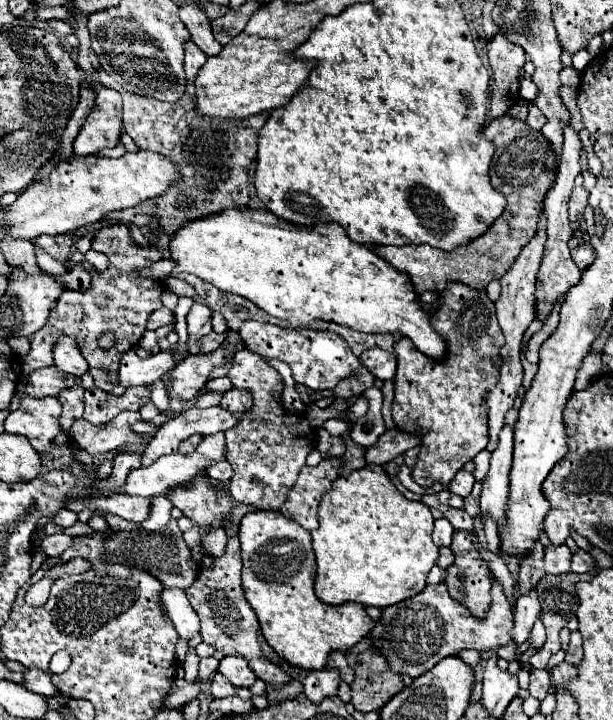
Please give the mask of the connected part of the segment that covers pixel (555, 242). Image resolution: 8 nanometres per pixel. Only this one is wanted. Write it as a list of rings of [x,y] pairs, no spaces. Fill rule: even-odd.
[[[567,121],[565,123],[565,145],[563,145],[563,153],[561,153],[561,161],[559,161],[559,169],[557,169],[557,181],[545,197],[547,241],[545,241],[545,255],[543,255],[541,269],[539,269],[539,279],[537,279],[537,317],[543,319],[543,321],[549,317],[555,299],[565,295],[567,289],[571,289],[573,285],[577,285],[581,281],[581,269],[577,265],[573,265],[571,255],[569,255],[569,247],[567,247],[567,241],[573,233],[571,225],[569,225],[569,217],[567,217],[567,203],[571,199],[573,181],[581,173],[581,163],[579,163],[581,149],[583,149],[583,145],[581,145],[579,133],[573,131],[569,121]]]

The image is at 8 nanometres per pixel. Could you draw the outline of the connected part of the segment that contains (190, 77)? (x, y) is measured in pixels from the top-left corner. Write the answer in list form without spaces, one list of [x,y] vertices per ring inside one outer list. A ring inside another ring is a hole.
[[[189,41],[185,45],[185,73],[187,73],[187,95],[195,97],[195,77],[197,71],[205,65],[207,55],[193,43]]]

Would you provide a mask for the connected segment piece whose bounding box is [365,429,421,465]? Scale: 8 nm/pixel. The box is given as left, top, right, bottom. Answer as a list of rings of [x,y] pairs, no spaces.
[[[391,429],[385,431],[379,437],[379,441],[365,451],[365,461],[385,465],[419,443],[421,443],[419,435],[409,435],[409,433],[401,433],[399,429]]]

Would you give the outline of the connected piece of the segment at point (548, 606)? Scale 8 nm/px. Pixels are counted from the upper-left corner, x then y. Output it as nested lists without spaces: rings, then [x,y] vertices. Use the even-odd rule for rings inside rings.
[[[595,573],[585,575],[545,575],[537,585],[537,595],[541,597],[541,611],[543,611],[543,625],[547,629],[547,641],[541,651],[531,657],[533,667],[545,667],[549,655],[561,649],[559,631],[567,625],[571,617],[575,617],[579,601],[575,585],[579,581],[589,581]]]

